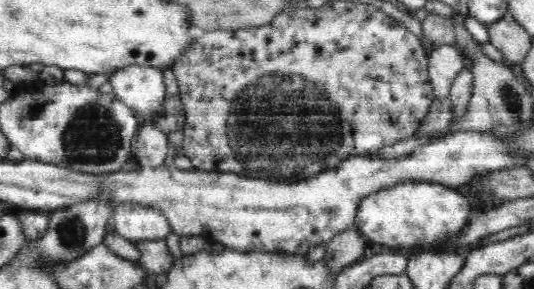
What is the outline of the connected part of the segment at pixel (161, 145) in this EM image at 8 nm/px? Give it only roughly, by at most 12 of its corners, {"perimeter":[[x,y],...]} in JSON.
{"perimeter":[[152,123],[136,135],[138,165],[165,165],[168,136]]}

